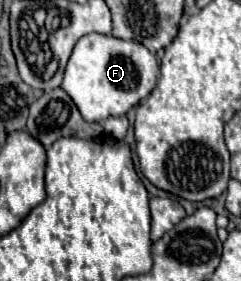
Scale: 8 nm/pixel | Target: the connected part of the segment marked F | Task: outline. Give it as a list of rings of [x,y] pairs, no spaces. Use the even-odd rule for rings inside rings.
[[[86,34],[74,46],[62,88],[74,100],[86,122],[102,122],[108,116],[124,116],[146,98],[158,82],[158,72],[156,56],[142,44],[104,34]]]

